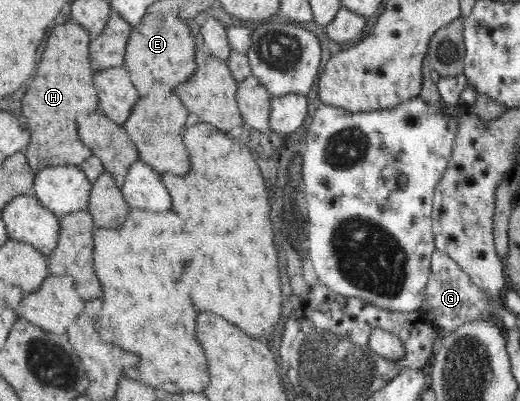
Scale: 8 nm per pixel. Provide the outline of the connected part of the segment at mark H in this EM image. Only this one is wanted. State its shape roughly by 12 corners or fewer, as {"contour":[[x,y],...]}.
{"contour":[[56,26],[22,98],[34,173],[92,151],[76,115],[98,108],[89,32]]}

